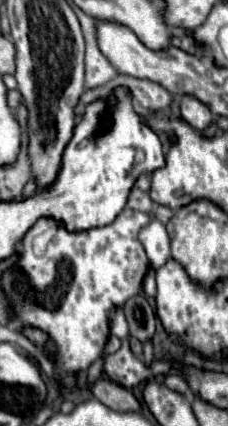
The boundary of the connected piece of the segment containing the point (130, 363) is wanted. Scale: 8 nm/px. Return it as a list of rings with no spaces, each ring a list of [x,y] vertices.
[[[127,339],[122,340],[119,351],[107,355],[103,361],[103,369],[109,379],[117,381],[123,387],[135,387],[149,377],[167,373],[172,367],[173,363],[169,360],[154,360],[151,365],[145,365],[131,353]]]

